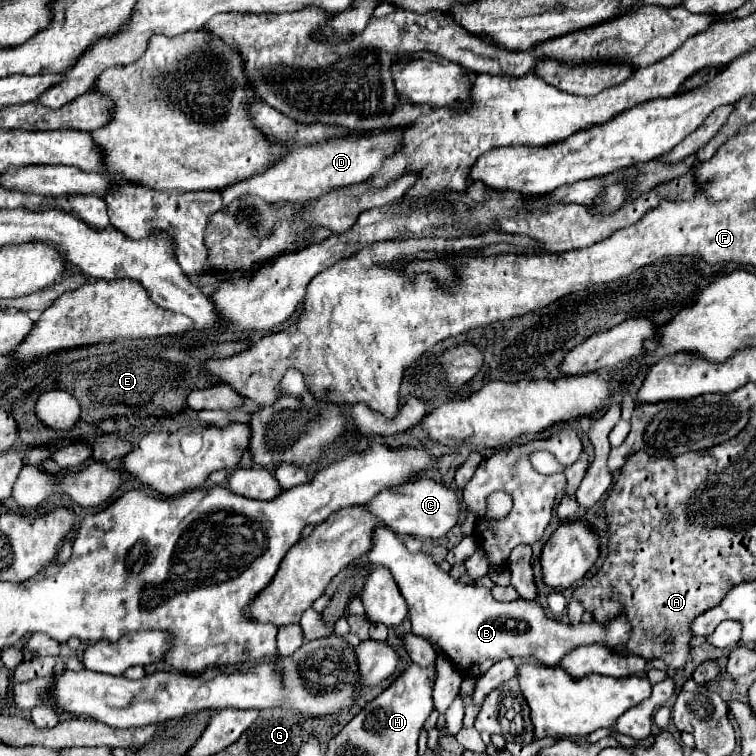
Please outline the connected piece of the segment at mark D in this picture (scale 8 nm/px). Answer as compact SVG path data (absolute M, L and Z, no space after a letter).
M393 127L367 137L341 137L341 139L335 137L323 143L297 147L289 155L285 155L279 163L275 163L275 167L269 167L265 173L221 189L219 193L221 193L223 205L229 205L235 199L241 199L245 195L255 195L267 203L307 201L307 199L317 199L335 187L367 181L383 167L383 163L391 155L397 153L403 131L405 127Z

